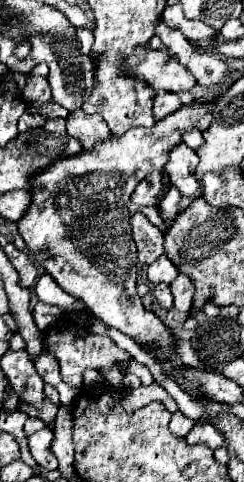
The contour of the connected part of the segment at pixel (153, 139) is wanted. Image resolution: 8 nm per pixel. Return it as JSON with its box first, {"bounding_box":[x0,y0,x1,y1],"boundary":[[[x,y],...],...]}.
{"bounding_box":[16,102,210,402],"boundary":[[[196,102],[194,106],[184,106],[182,110],[166,116],[164,120],[158,120],[152,128],[132,128],[124,132],[122,136],[110,136],[106,140],[100,140],[94,144],[92,150],[82,150],[80,154],[66,156],[62,160],[56,160],[48,168],[36,172],[30,180],[30,194],[32,202],[24,216],[16,222],[18,234],[24,238],[30,250],[30,258],[36,262],[36,266],[46,268],[46,272],[74,298],[82,300],[86,308],[102,320],[106,326],[116,328],[124,332],[126,336],[138,340],[138,344],[150,348],[160,360],[166,360],[172,364],[174,370],[174,382],[190,394],[192,400],[208,402],[210,398],[200,394],[196,388],[190,388],[184,378],[184,364],[176,354],[176,336],[162,324],[158,316],[154,316],[152,310],[144,308],[138,292],[136,292],[136,272],[138,272],[138,252],[136,244],[132,240],[132,228],[130,228],[130,196],[136,188],[136,184],[150,174],[152,170],[162,170],[166,166],[166,148],[172,148],[174,144],[182,142],[182,132],[196,126],[196,122],[210,112],[210,102]]]}

